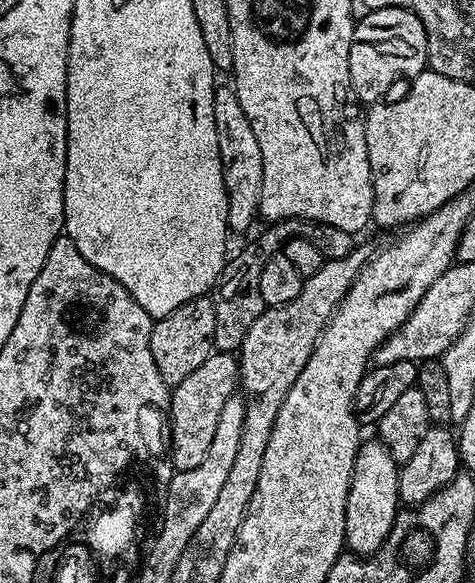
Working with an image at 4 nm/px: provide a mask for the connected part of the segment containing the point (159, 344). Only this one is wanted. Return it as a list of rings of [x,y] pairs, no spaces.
[[[208,295],[190,299],[190,303],[182,303],[182,307],[174,307],[170,315],[159,318],[153,324],[150,331],[150,352],[153,353],[154,363],[158,366],[158,375],[162,375],[169,387],[182,383],[186,375],[206,363],[208,356],[216,349],[215,326],[214,303]]]

